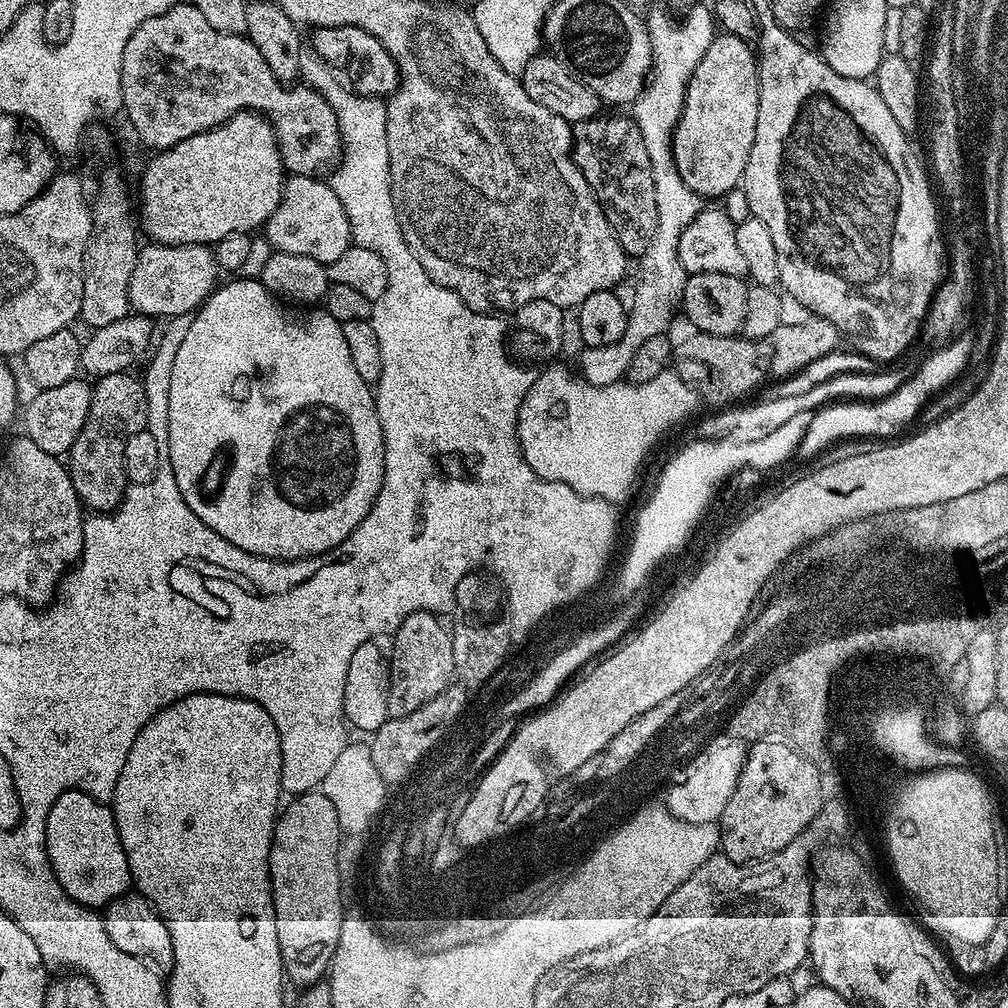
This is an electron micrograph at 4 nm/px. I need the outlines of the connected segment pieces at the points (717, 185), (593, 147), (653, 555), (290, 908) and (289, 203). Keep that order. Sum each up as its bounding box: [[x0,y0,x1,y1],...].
[[672,34,760,198],[571,114,658,258],[620,411,813,594],[268,790,342,987],[262,175,353,266]]

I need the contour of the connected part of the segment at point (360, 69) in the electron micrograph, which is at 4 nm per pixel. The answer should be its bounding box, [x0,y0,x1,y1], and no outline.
[311,26,400,98]

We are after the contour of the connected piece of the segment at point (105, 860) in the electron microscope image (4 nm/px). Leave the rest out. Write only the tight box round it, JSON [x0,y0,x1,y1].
[50,792,132,909]

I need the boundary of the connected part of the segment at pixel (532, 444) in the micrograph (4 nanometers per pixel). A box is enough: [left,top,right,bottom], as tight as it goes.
[518,368,701,502]

